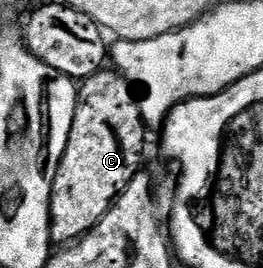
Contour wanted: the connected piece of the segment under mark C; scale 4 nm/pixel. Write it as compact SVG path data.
M105 67L99 73L83 78L78 89L74 123L66 143L66 151L56 168L52 184L52 240L57 246L71 245L85 237L110 211L118 195L141 172L140 156L144 153L146 126L140 117L140 103L133 87L115 68Z

